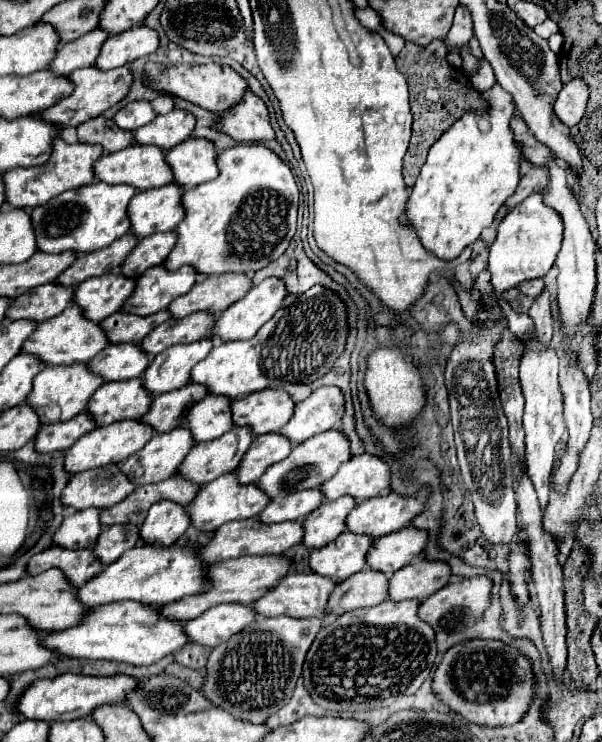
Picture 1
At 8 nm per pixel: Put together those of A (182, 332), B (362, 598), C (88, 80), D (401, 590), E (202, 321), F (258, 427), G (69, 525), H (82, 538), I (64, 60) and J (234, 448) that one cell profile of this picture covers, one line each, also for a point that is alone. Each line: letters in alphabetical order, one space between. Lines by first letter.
A E
B
C
D
F
G H
I
J

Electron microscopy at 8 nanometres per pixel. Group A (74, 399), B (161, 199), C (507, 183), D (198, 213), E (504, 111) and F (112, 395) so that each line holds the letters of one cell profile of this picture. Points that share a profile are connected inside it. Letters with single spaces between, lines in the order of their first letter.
A
B
C E
D
F

